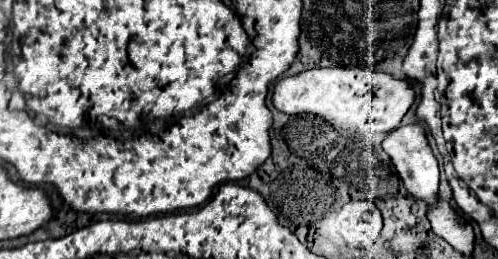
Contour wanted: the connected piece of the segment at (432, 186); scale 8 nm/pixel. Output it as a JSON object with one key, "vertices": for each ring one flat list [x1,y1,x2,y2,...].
{"vertices":[[418,124,400,126,392,134,386,136,386,140,382,142,382,148,390,156,408,196,412,196,414,200,422,200,428,206,434,206,438,202,438,160,434,158,428,146,424,128]]}

